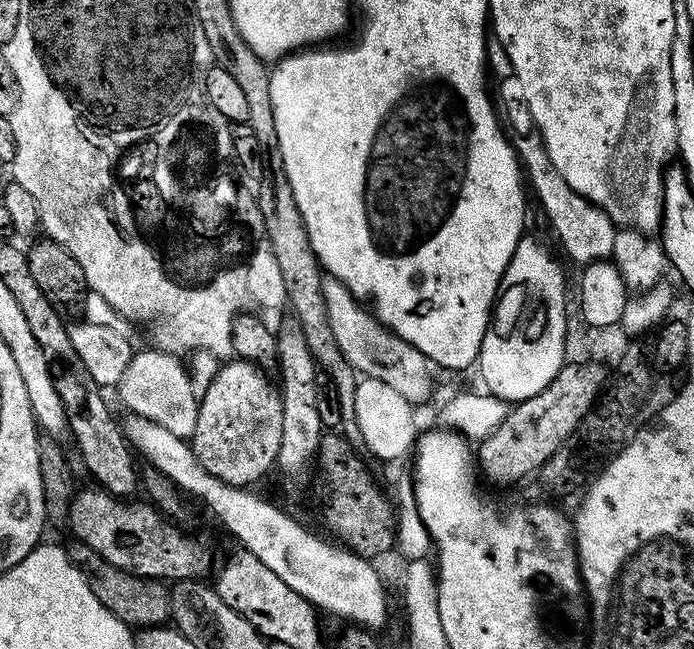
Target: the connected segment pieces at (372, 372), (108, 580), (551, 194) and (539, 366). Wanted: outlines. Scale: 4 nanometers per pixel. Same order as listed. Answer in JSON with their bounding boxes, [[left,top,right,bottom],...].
[[322,278,434,406],[66,542,172,629],[518,134,618,266],[478,234,568,402]]

